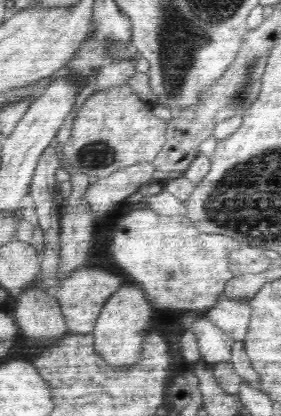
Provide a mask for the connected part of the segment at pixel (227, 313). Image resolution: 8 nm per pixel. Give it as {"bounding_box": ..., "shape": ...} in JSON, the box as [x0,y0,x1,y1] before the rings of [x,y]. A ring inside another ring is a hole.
{"bounding_box":[205,298,252,340],"shape":[[[222,298],[213,307],[208,308],[205,314],[234,340],[246,338],[250,314],[252,314],[248,301],[235,302],[230,298]]]}

